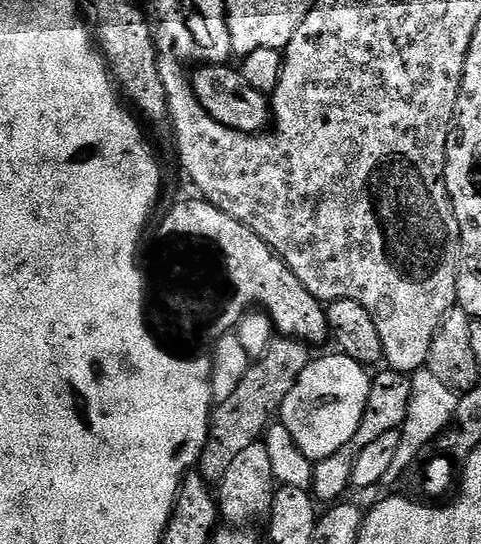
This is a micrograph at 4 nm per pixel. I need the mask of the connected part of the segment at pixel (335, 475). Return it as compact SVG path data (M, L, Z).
M382 370L371 376L371 393L369 394L368 404L365 406L364 416L361 418L361 424L357 428L357 432L353 434L353 438L349 442L345 443L345 446L341 447L341 450L337 450L335 454L331 454L324 460L314 461L313 467L315 468L311 472L311 484L309 483L310 491L313 493L316 501L320 505L330 506L343 496L346 492L349 492L351 488L351 479L353 478L353 466L357 463L357 458L360 457L362 452L367 449L377 438L381 438L381 434L389 434L390 432L400 431L407 417L407 411L409 410L409 398L411 397L411 376L401 373L393 372L390 370Z

